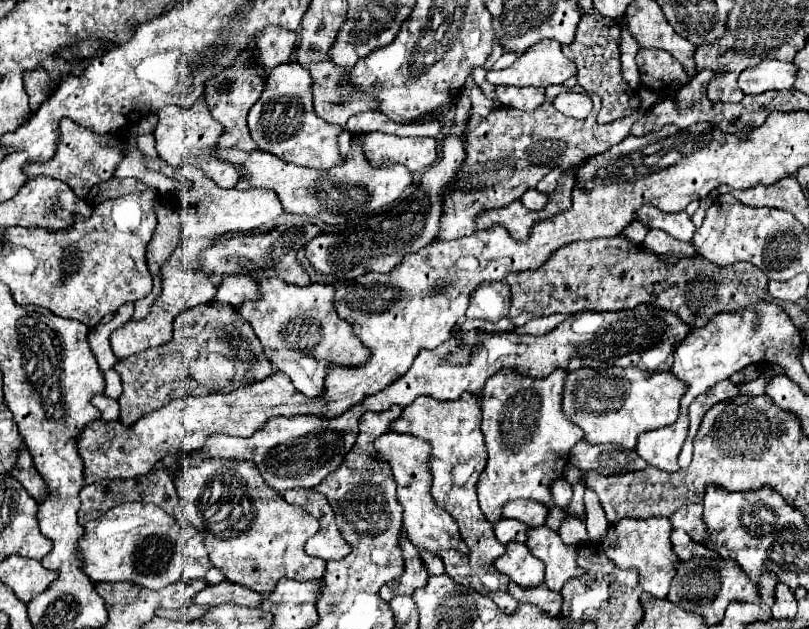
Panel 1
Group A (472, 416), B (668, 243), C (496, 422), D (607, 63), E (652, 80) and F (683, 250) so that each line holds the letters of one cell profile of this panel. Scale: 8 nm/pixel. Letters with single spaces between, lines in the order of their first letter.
A
B F
C
D
E

